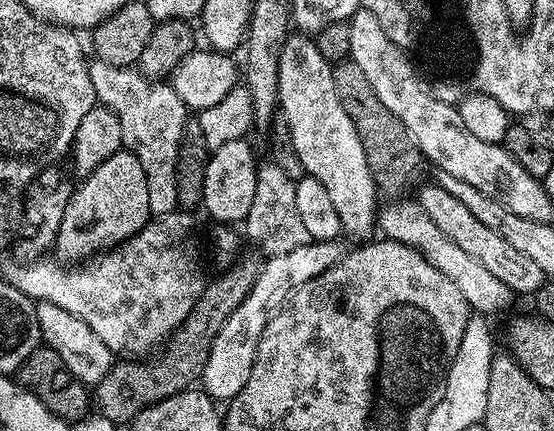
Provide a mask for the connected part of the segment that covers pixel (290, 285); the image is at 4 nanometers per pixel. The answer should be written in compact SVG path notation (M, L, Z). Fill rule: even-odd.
M310 240L307 245L295 247L295 251L287 251L287 255L270 257L262 264L261 274L255 279L255 287L251 287L247 299L243 299L243 303L239 303L239 307L227 315L227 323L223 323L219 335L215 335L215 343L211 343L211 355L207 355L207 367L200 384L214 401L227 403L239 395L243 387L247 387L247 379L251 379L251 367L255 363L259 341L267 323L289 300L289 296L303 287L303 283L315 279L315 275L323 275L323 271L341 260L343 250L337 244L336 240Z

